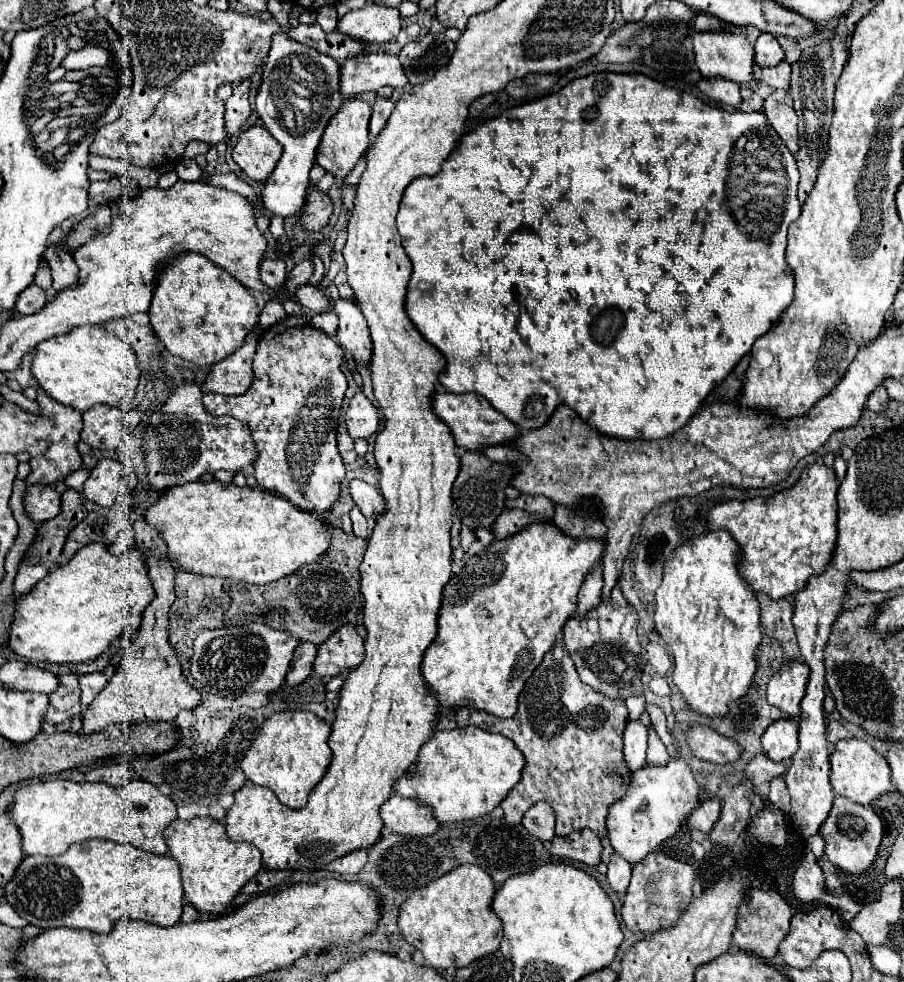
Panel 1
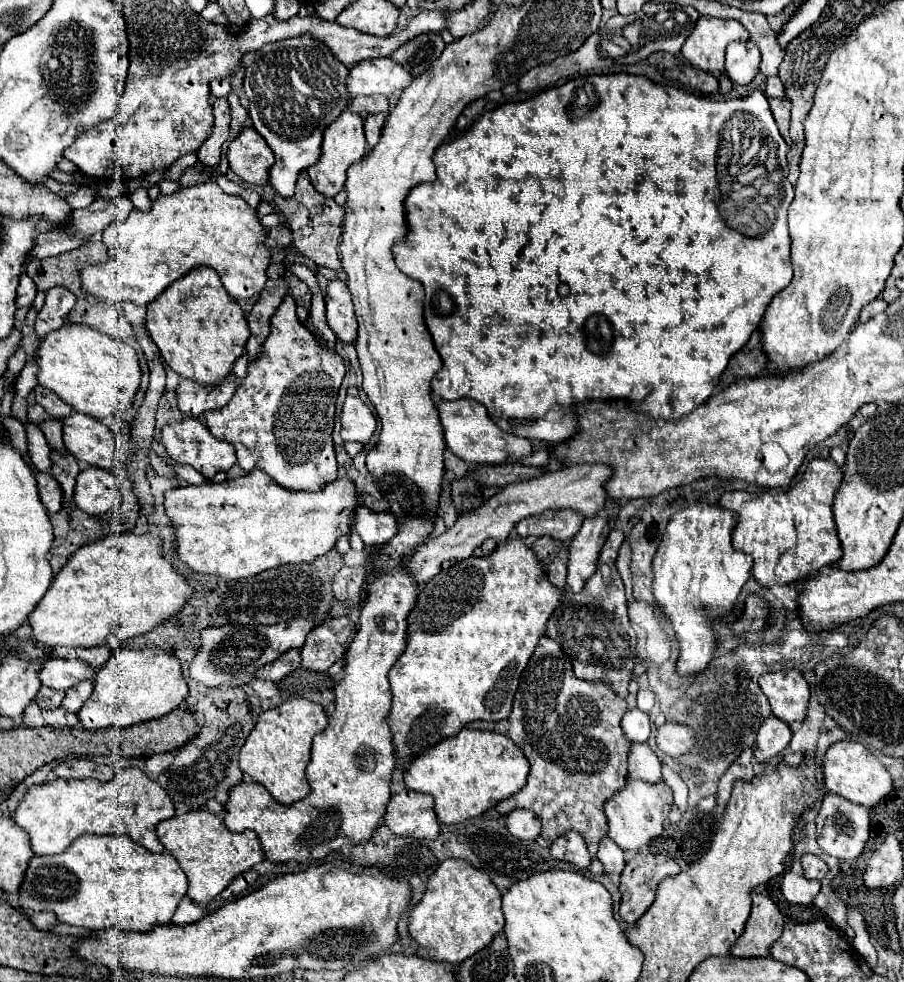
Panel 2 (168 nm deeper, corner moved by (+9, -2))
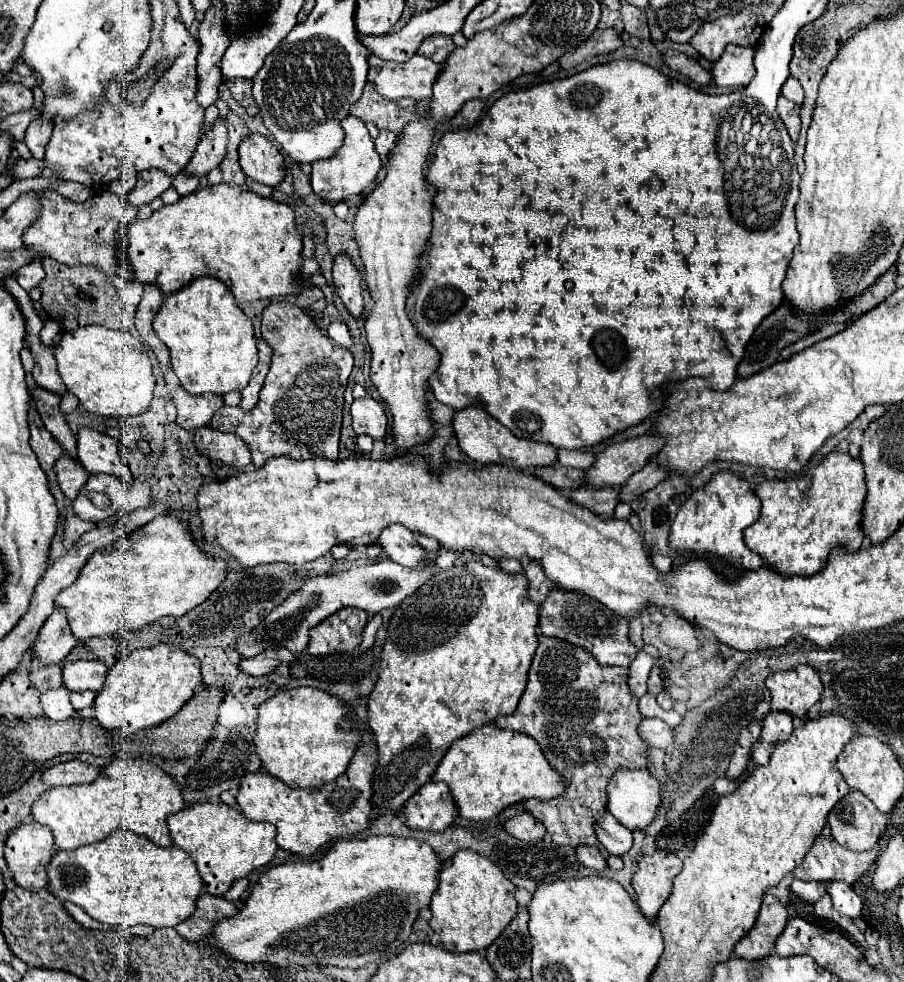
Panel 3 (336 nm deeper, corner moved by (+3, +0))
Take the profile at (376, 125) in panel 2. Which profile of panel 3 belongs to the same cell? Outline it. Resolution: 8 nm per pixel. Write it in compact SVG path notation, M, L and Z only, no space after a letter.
M381 131L379 137L375 139L375 149L381 157L389 157L393 153L395 145L397 145L397 135L389 133L389 131Z

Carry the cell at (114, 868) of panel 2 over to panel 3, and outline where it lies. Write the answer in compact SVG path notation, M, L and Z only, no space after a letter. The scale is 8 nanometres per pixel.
M117 829L99 843L85 845L73 851L57 851L49 863L49 891L61 901L71 901L83 907L93 919L107 925L151 925L175 927L195 911L195 901L203 891L203 879L195 861L179 847L159 847L147 837L135 835L129 829Z

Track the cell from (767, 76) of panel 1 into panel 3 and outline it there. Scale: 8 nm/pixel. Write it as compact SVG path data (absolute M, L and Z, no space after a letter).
M789 77L787 81L785 81L785 85L783 85L783 97L787 97L787 99L791 99L793 103L797 103L797 105L801 105L803 103L803 89L801 89L801 85L799 85L799 81L795 79L795 77Z

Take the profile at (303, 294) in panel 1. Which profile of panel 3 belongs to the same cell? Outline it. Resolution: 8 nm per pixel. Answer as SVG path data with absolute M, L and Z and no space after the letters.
M271 303L263 311L261 335L271 347L271 365L265 377L263 389L259 391L259 403L253 411L243 411L239 407L221 407L211 421L211 427L223 433L235 433L241 437L253 455L253 465L263 467L267 459L279 455L291 455L293 459L307 457L327 457L337 459L339 453L339 431L341 431L341 411L343 411L343 391L347 387L347 377L353 369L353 355L345 347L331 343L327 335L315 325L315 321L297 305Z

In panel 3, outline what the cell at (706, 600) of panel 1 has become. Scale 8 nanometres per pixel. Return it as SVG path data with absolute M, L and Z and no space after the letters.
M717 471L707 485L695 489L687 501L681 505L669 535L669 545L675 549L689 551L711 551L729 563L741 563L743 569L759 569L763 559L749 551L743 543L743 531L757 521L761 511L761 501L749 483L735 471Z

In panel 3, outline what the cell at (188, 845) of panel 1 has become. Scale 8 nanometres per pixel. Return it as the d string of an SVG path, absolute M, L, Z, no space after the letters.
M193 803L171 815L167 823L173 843L193 857L203 877L205 891L211 895L223 895L233 881L247 877L261 865L267 865L279 849L275 843L275 825L265 821L249 821L239 809L225 803Z

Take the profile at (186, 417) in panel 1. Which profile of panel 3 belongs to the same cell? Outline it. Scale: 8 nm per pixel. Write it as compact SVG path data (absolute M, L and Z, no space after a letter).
M201 427L195 433L195 447L207 459L221 461L235 469L243 469L251 463L249 447L245 447L245 441L233 433L219 433L211 427Z

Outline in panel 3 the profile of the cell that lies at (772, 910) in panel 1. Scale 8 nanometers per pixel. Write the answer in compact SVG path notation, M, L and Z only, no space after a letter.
M767 893L763 897L755 925L735 945L735 955L749 961L767 957L775 945L775 939L783 933L785 925L787 925L787 909L771 893Z

